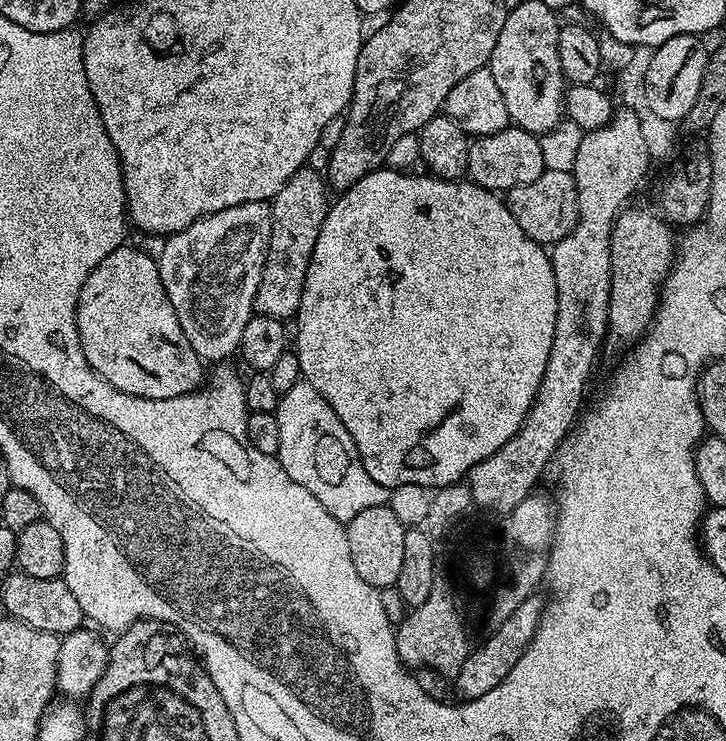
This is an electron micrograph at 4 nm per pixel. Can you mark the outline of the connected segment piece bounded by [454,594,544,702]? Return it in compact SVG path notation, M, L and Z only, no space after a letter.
M533 594L506 618L506 622L497 625L492 630L493 633L477 649L475 647L469 651L466 662L462 664L462 670L454 678L454 690L457 690L463 701L480 698L487 691L494 690L495 686L506 678L532 641L540 624L543 609L543 599L540 600L539 595Z

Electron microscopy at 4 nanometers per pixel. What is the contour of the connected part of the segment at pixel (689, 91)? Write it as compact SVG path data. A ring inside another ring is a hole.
M675 36L654 49L650 68L644 78L645 98L649 109L660 118L680 122L686 114L690 114L690 106L694 106L694 102L698 99L698 90L702 90L702 74L706 74L706 62L710 51L709 45L704 45L702 41L700 36Z

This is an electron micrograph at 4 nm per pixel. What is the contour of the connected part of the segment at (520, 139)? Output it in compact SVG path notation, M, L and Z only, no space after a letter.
M509 126L498 130L498 134L477 136L469 143L467 179L488 192L506 194L514 186L526 186L526 182L534 182L534 178L545 171L540 136L537 133Z

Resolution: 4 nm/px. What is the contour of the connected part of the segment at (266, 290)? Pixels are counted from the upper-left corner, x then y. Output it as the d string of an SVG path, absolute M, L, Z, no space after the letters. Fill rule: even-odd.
M310 167L299 168L292 177L278 190L270 203L272 206L272 237L268 243L268 253L264 259L262 278L256 291L255 311L261 316L269 316L275 320L291 321L302 302L302 286L306 286L306 270L310 266L310 258L314 254L314 242L318 242L318 230L322 230L322 222L330 207L329 185L321 173Z

